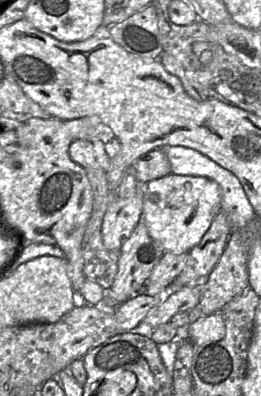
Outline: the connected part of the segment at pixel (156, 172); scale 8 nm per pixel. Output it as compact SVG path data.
M162 148L153 149L137 158L129 170L141 185L146 185L171 172L170 162Z

